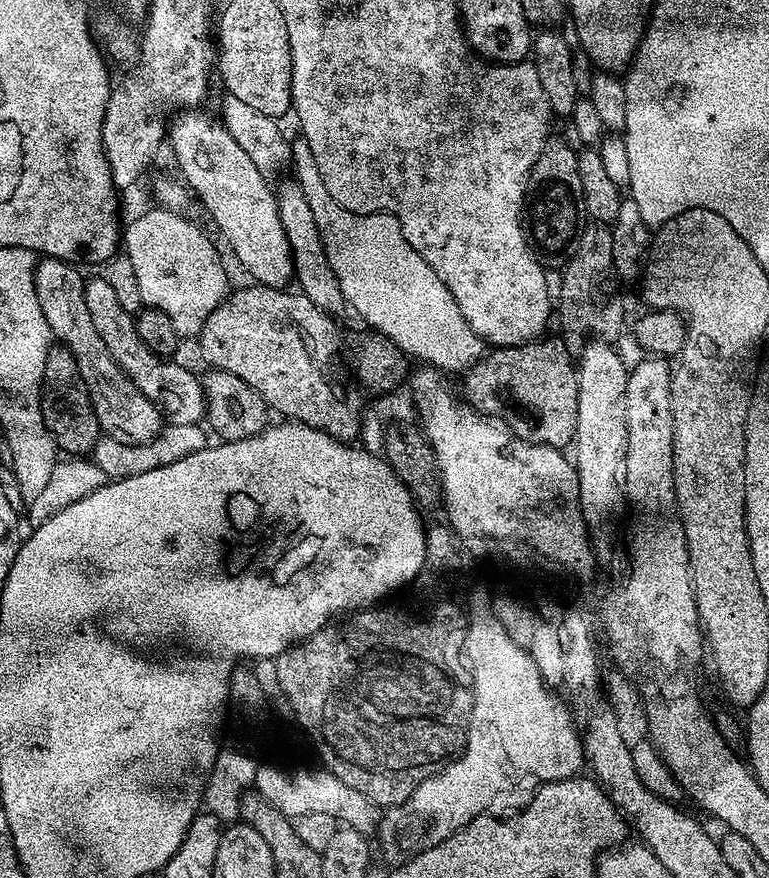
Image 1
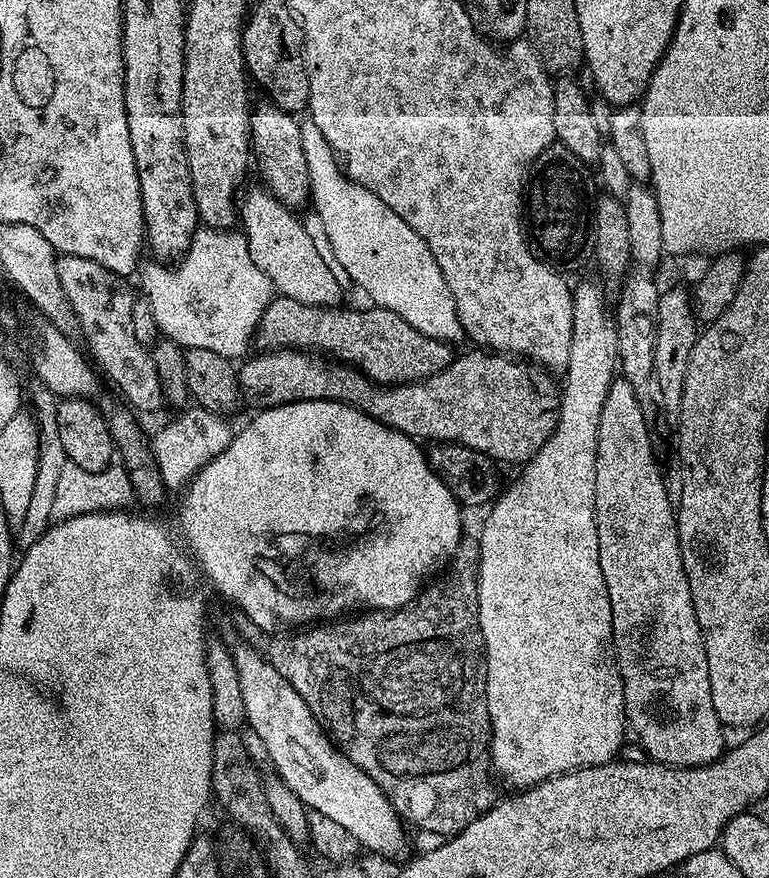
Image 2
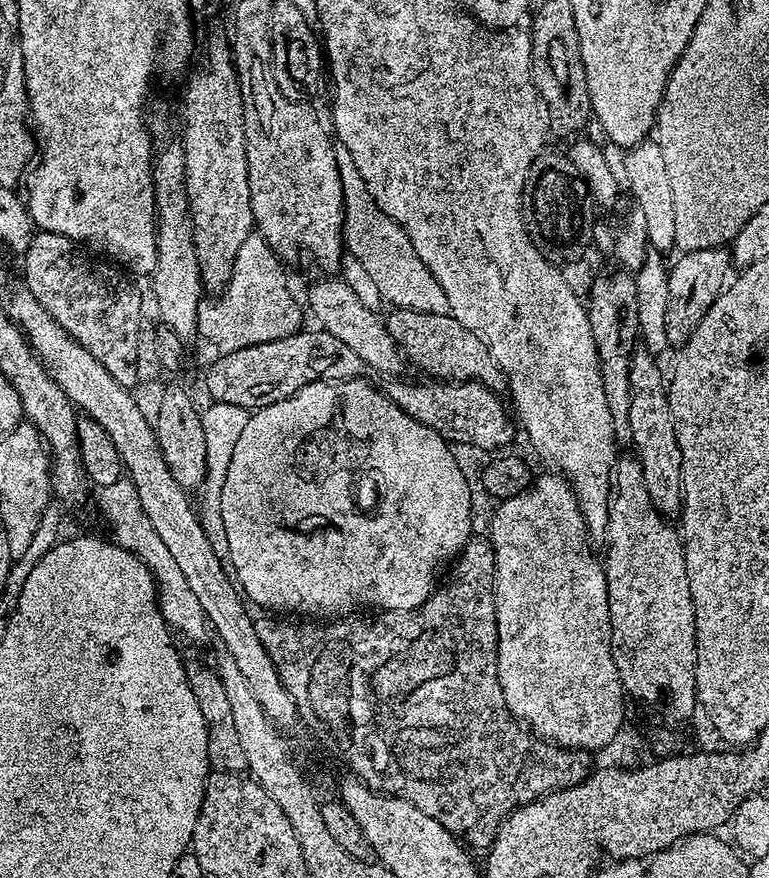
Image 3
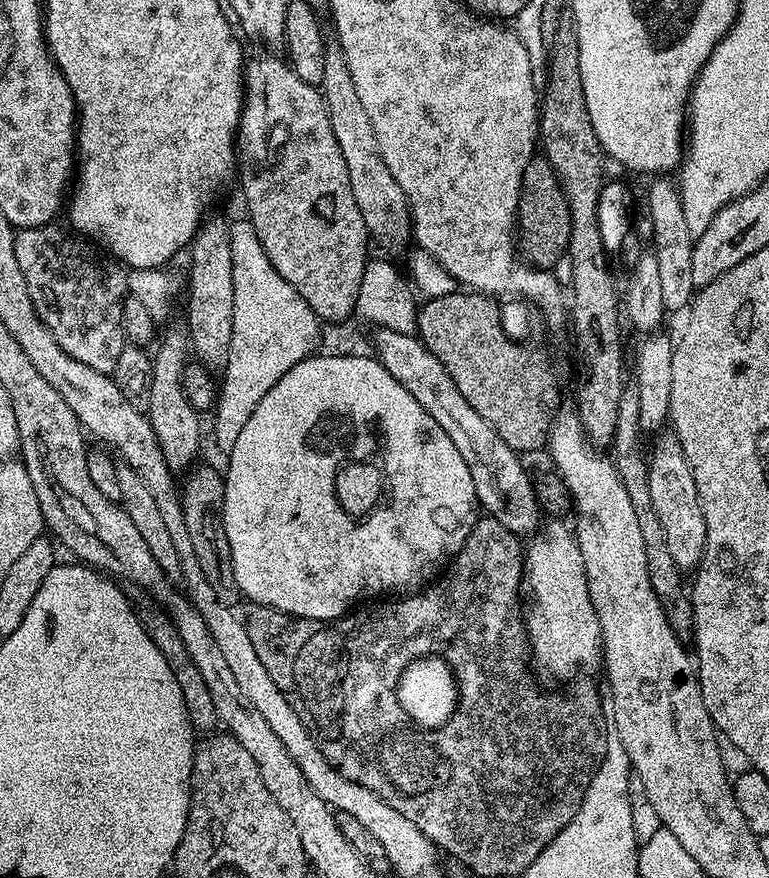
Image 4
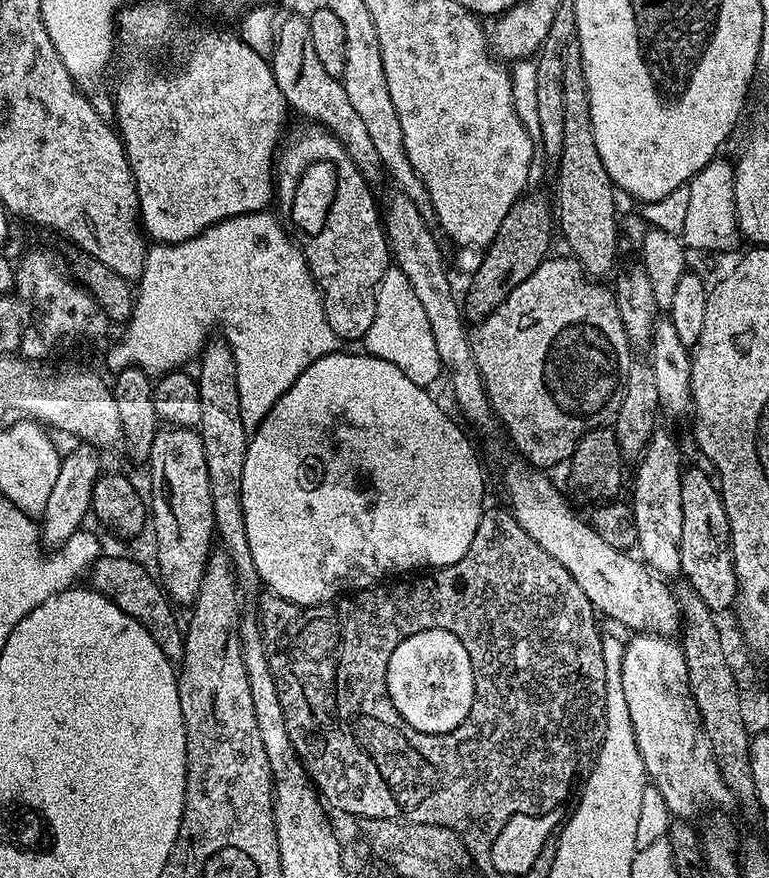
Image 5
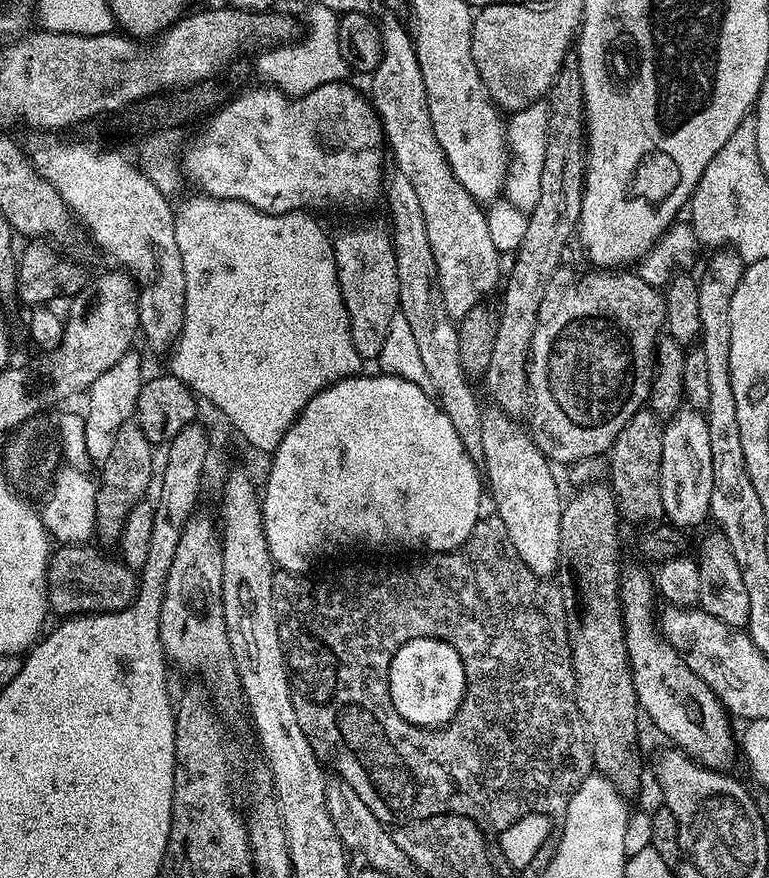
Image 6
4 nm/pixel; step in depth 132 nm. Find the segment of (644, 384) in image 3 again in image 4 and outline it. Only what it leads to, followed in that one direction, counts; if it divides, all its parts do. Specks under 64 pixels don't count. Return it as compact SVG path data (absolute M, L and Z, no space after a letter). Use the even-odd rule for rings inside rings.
M665 431L660 438L661 440L652 448L652 457L650 454L646 460L650 502L654 506L654 514L658 518L662 534L666 534L666 546L674 557L674 562L681 570L695 570L704 559L706 542L706 518L702 502L698 498L698 486L694 486L690 462L686 462L686 454L675 432Z

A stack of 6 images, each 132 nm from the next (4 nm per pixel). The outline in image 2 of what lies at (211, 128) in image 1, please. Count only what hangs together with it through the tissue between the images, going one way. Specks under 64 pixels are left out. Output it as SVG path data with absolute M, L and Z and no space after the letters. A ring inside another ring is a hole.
M257 186L257 188L250 189L248 193L246 192L243 193L238 204L238 220L241 225L244 223L242 232L248 237L248 249L254 266L258 266L258 270L262 270L262 274L266 274L266 278L270 278L273 289L279 295L290 298L294 302L311 308L330 308L339 305L342 287L326 263L319 258L313 240L303 229L301 217L293 209L286 208L280 200L275 200L272 193L263 187Z

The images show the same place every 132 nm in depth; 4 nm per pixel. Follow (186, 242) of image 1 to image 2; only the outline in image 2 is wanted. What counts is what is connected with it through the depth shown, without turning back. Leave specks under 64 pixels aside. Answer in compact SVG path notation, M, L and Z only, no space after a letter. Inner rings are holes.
M200 226L196 229L188 251L180 257L175 266L169 266L164 262L151 263L145 263L139 269L139 291L150 302L150 310L154 310L154 322L160 327L160 336L173 340L185 350L201 348L214 350L214 354L222 354L229 358L237 358L236 356L240 355L243 357L248 343L253 343L264 311L274 299L270 278L266 278L266 274L262 274L262 270L258 270L258 266L254 266L250 258L248 237L236 230Z

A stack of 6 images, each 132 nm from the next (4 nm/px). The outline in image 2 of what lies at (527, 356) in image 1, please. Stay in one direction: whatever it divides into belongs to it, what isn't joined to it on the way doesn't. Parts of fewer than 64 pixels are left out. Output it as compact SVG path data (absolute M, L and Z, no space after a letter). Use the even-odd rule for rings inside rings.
M264 350L259 353L261 356L256 356L253 360L245 359L245 364L239 365L240 394L245 401L257 404L255 407L260 410L276 408L279 404L292 404L296 400L341 400L344 404L359 408L367 416L381 420L387 428L398 430L404 436L413 437L420 442L430 440L429 442L460 444L470 450L482 452L496 462L509 460L510 463L519 465L531 460L534 454L538 454L538 450L542 450L542 446L556 429L557 385L556 388L552 385L552 380L548 377L551 375L547 371L531 363L491 350L472 351L476 352L468 352L465 356L457 355L447 368L443 368L429 380L385 386L369 380L353 365L343 362L328 365L326 361L320 360L324 358L304 350Z

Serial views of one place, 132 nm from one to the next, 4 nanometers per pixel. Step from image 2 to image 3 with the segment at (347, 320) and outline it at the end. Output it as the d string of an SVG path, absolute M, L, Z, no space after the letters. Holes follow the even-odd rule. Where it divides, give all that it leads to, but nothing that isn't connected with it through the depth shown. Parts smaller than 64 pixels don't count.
M392 308L389 313L386 316L388 333L400 345L409 365L417 364L440 382L477 380L497 394L505 391L504 372L494 362L490 350L475 332L466 330L451 314L426 314L413 308Z

